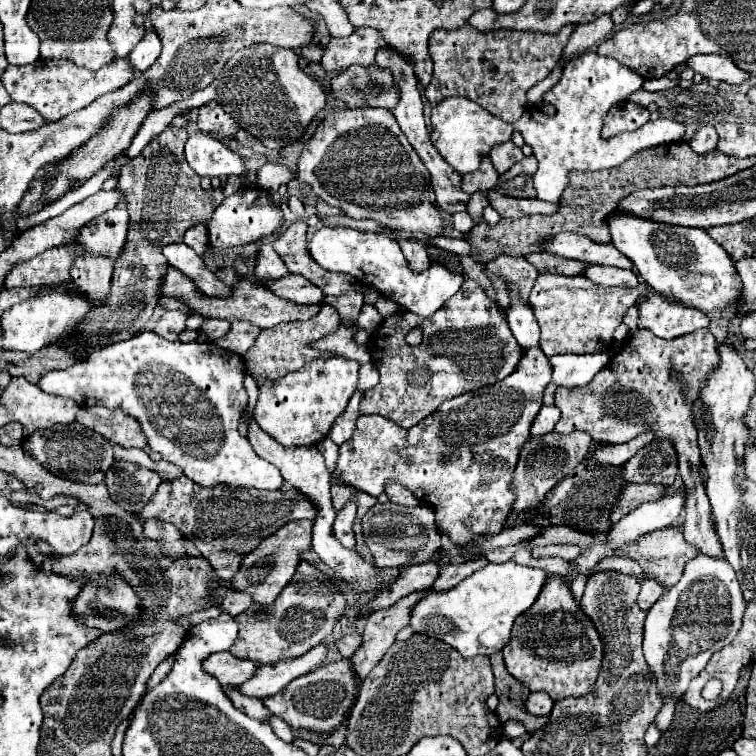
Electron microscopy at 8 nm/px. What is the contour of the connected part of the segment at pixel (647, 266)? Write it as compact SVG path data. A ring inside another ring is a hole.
M616 213L610 215L608 227L612 245L634 263L638 275L652 287L654 293L668 297L682 307L700 309L704 313L722 313L738 303L742 283L734 261L704 229L674 227Z

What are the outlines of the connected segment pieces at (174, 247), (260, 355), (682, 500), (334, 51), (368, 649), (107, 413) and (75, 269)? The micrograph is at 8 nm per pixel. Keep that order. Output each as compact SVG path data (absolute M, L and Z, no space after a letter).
M170 243L162 249L168 265L180 269L186 277L190 277L200 291L214 295L214 297L228 297L230 289L206 267L204 259L192 251L186 243Z
M322 305L318 315L314 315L308 321L290 321L290 323L280 323L280 325L276 325L272 329L262 329L260 335L256 337L254 345L248 349L248 353L244 357L244 363L246 363L250 375L254 377L256 383L262 383L266 379L276 381L282 375L298 371L304 365L312 363L312 359L338 357L332 351L320 351L320 349L316 349L312 345L312 343L320 341L324 335L330 335L330 333L338 331L338 327L340 327L340 315L336 315L336 309L330 307L330 305Z
M678 489L674 495L666 495L666 497L660 497L658 501L652 501L652 503L644 503L640 507L636 507L632 513L628 513L626 517L622 517L616 525L612 525L612 531L610 531L610 537L604 545L592 545L590 549L582 551L582 555L572 561L576 567L574 571L580 571L580 573L586 573L586 575L592 575L592 567L602 559L602 557L610 557L610 555L616 555L618 549L626 543L632 543L636 541L640 535L644 533L650 533L650 531L656 531L656 529L664 529L668 525L672 525L672 521L676 521L676 517L680 515L680 511L684 509L686 505L686 489Z
M360 27L350 37L332 37L320 63L326 71L342 71L350 65L374 65L374 53L384 45L386 41L380 31Z
M412 593L402 597L388 609L374 611L368 617L368 623L362 633L362 645L352 655L354 671L360 675L360 681L374 669L374 665L384 657L388 647L394 643L394 635L408 625L408 611L422 593Z
M86 407L78 411L76 421L122 447L146 447L146 435L140 423L120 407Z
M80 253L72 263L70 275L72 281L86 291L90 297L104 301L110 291L110 277L112 277L112 259L100 255L84 255Z

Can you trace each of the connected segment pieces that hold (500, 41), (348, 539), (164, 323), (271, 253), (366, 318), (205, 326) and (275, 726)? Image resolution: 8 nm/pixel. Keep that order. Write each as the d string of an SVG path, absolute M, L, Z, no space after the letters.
M568 23L556 33L540 33L540 31L532 33L532 31L514 31L514 29L498 29L498 31L480 33L472 29L470 25L464 25L456 31L436 31L432 33L432 39L430 39L430 57L434 59L434 73L432 73L432 81L426 87L426 99L432 107L436 107L448 97L466 97L470 101L476 101L480 107L484 107L492 115L512 123L526 109L526 91L538 81L548 77L548 73L560 61L562 49L566 47L574 29L576 25Z
M348 503L344 505L344 509L336 515L336 521L332 525L332 535L342 543L346 545L348 549L354 549L354 531L352 531L352 523L354 523L354 517L356 517L356 503Z
M166 311L162 313L162 317L158 319L156 323L156 333L164 339L172 339L176 341L178 339L178 333L186 329L186 313L184 311Z
M264 243L260 249L260 255L258 255L256 275L260 279L282 279L282 277L290 275L290 271L284 265L284 261L276 255L276 251L268 243Z
M364 305L358 317L358 327L366 331L374 331L382 323L382 315L374 309L374 305Z
M204 319L204 323L200 325L198 331L202 331L202 335L208 341L214 341L214 339L224 337L228 327L230 327L230 321L226 321L226 319Z
M272 717L272 719L270 719L270 727L272 727L272 731L274 731L282 741L286 741L286 743L292 743L294 741L292 727L290 727L284 719Z

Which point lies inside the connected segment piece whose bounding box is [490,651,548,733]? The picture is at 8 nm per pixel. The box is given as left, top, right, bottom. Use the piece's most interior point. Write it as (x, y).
(512, 694)

